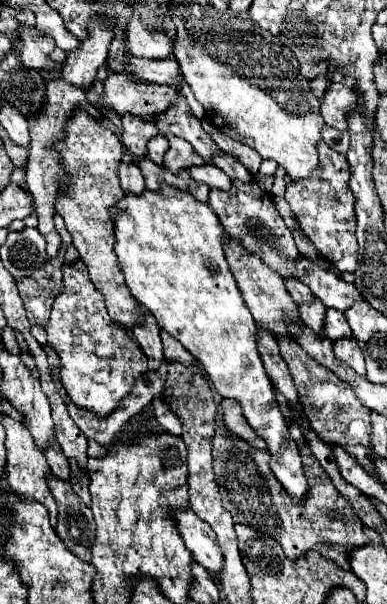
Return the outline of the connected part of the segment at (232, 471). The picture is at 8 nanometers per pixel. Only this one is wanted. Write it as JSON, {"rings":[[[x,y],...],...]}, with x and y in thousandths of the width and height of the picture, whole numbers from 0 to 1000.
{"rings":[[[574,699],[558,702],[558,715],[548,725],[548,755],[553,755],[553,785],[574,818],[574,838],[599,851],[605,864],[636,868],[651,877],[703,887],[718,894],[739,914],[739,921],[770,924],[791,911],[817,911],[837,924],[858,924],[884,940],[899,940],[899,911],[935,904],[951,897],[941,884],[941,868],[915,851],[910,838],[894,825],[873,818],[848,785],[796,795],[801,808],[791,828],[760,831],[755,821],[734,811],[734,805],[703,785],[693,762],[693,745],[651,742],[625,725],[610,725]]]}

